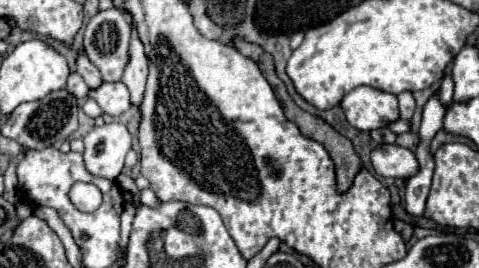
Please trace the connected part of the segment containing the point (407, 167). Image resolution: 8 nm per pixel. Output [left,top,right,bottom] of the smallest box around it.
[371,144,419,178]

